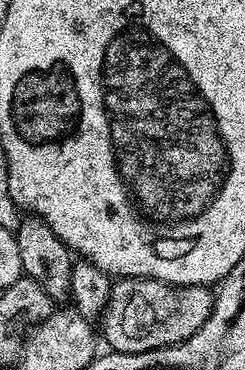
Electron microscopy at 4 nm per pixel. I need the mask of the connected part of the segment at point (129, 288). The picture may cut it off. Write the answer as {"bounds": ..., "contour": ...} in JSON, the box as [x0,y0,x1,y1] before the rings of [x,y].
{"bounds":[102,278,216,352],"contour":[[[120,278],[112,285],[108,307],[102,315],[104,340],[114,352],[149,352],[155,348],[169,348],[186,342],[194,334],[204,331],[206,318],[210,318],[216,297],[211,287],[202,284],[167,284],[161,280]]]}

